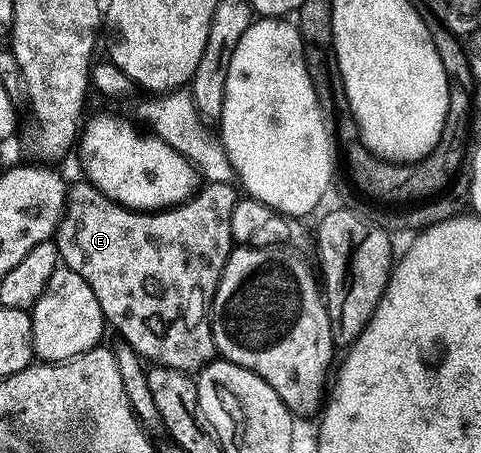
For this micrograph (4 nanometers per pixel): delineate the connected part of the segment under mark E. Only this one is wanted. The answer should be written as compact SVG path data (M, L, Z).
M87 180L69 190L63 221L57 231L62 265L68 266L97 296L106 325L120 334L122 341L151 364L174 370L195 372L216 357L209 311L215 290L233 249L230 221L237 201L236 187L230 182L204 185L190 200L178 206L144 212L122 206L107 198Z

